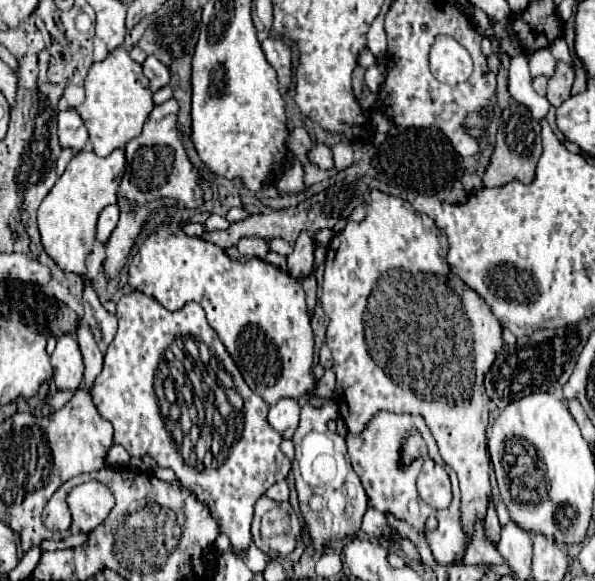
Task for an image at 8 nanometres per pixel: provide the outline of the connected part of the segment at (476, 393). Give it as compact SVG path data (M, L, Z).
M372 191L364 221L348 223L328 243L320 303L330 319L326 345L334 355L332 371L336 373L336 385L342 389L348 431L354 435L362 433L376 411L422 415L438 443L442 459L460 479L460 525L464 533L472 537L476 521L484 523L492 495L490 459L486 453L488 395L484 391L484 375L502 351L502 325L486 303L462 303L460 295L452 289L444 251L444 233L428 215L416 213L404 199Z

